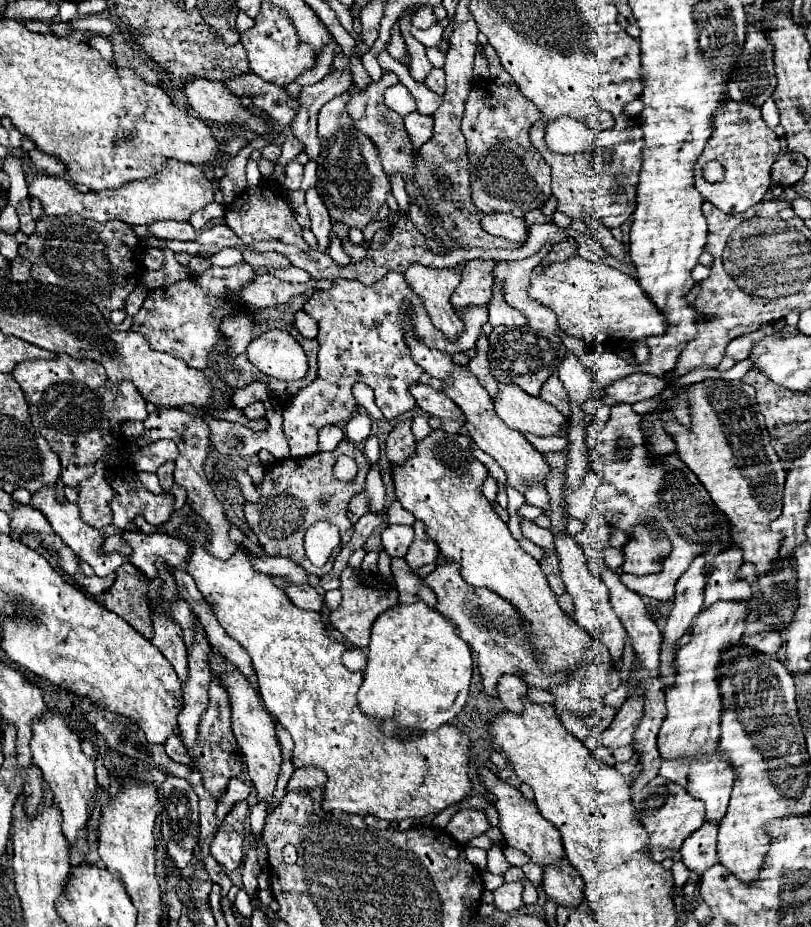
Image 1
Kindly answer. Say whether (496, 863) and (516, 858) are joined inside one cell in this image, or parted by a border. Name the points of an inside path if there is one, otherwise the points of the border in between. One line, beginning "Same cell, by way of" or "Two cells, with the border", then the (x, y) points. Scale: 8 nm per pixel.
Two cells, with the border (502, 847), (503, 854), (505, 855), (505, 858), (507, 859), (507, 862), (510, 864), (511, 868)

